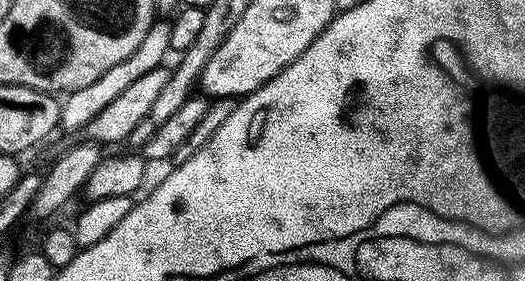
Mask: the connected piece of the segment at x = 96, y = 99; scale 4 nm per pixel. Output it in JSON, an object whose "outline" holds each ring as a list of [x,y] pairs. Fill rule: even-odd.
{"outline":[[[156,20],[148,28],[144,40],[140,40],[140,48],[136,48],[136,52],[132,52],[132,56],[128,56],[128,60],[120,60],[120,64],[116,64],[116,68],[108,68],[108,72],[104,72],[104,76],[100,76],[100,80],[92,80],[92,84],[88,84],[88,88],[80,88],[61,99],[61,129],[63,131],[65,129],[85,131],[87,124],[112,100],[116,100],[116,96],[120,96],[120,92],[124,92],[124,88],[136,84],[136,80],[140,80],[140,76],[159,69],[165,63],[162,61],[165,60],[166,54],[170,53],[170,22]]]}

